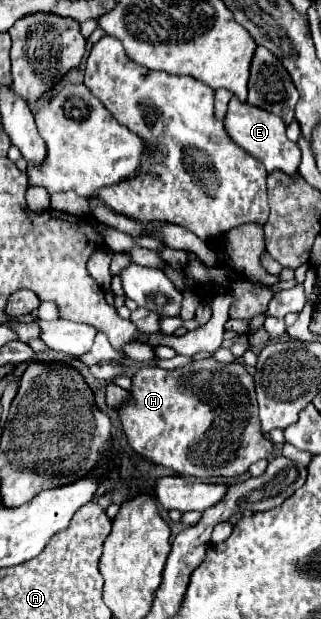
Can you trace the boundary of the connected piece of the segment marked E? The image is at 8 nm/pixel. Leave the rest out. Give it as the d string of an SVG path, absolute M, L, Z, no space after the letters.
M231 98L229 102L229 110L225 116L225 126L229 136L233 138L233 142L237 146L241 146L243 150L247 150L251 156L255 156L257 160L261 160L267 168L267 172L275 172L281 170L287 176L297 176L299 174L299 164L301 164L301 150L295 142L291 142L285 136L285 122L281 118L277 118L271 112L265 112L261 108L249 106L247 102L239 102L237 98Z

